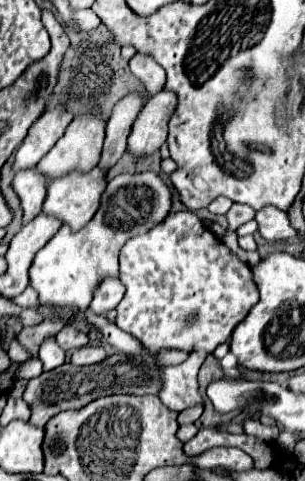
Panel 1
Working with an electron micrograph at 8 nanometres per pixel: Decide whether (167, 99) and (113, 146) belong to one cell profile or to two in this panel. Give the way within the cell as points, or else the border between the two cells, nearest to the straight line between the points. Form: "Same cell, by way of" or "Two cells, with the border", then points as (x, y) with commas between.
Two cells, with the border (127, 151), (128, 135), (140, 111), (144, 108), (146, 97)

